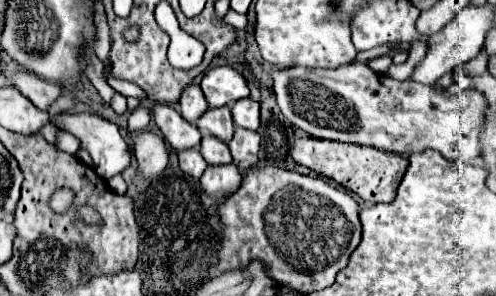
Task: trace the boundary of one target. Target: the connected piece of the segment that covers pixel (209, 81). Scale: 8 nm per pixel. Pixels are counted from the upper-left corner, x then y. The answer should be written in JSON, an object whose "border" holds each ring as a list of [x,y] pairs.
{"border":[[[220,66],[220,68],[208,70],[200,82],[200,88],[212,108],[226,106],[240,98],[250,96],[246,78],[230,66]]]}

